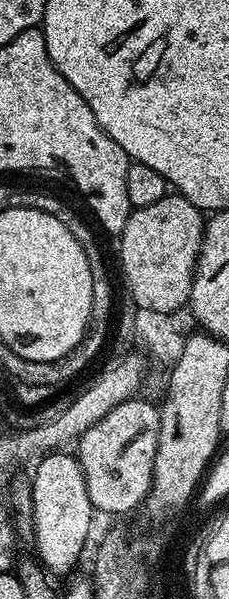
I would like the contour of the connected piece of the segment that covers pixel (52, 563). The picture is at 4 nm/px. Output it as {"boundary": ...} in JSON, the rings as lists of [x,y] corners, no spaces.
{"boundary":[[[62,449],[43,454],[37,460],[38,468],[32,471],[32,501],[35,507],[35,535],[33,542],[38,545],[40,562],[51,576],[69,576],[90,535],[96,512],[88,497],[88,485],[82,466],[73,454],[65,455]]]}

